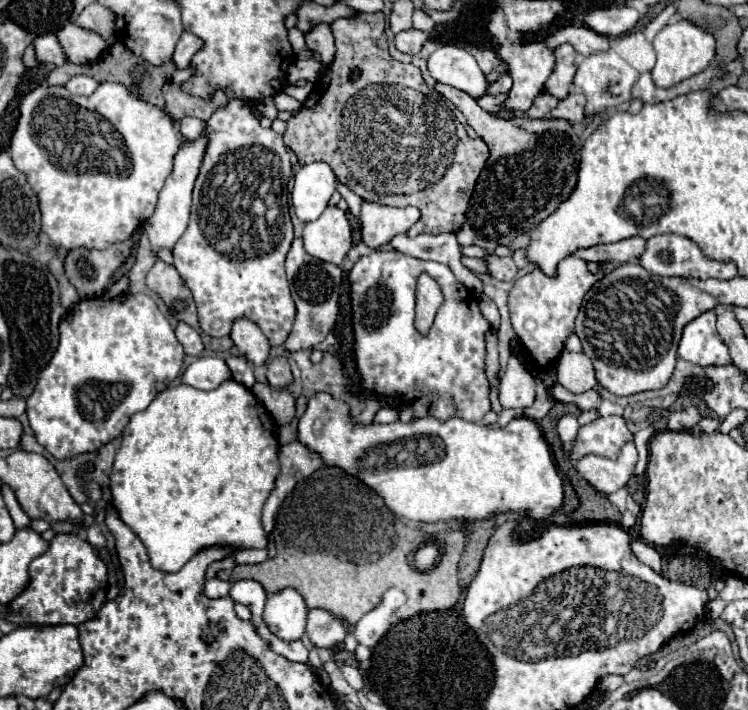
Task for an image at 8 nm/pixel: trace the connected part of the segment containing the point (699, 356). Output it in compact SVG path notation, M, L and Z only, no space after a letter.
M712 310L686 324L678 346L678 358L702 368L732 364L728 348L724 348L724 340L720 340L716 332L716 314Z

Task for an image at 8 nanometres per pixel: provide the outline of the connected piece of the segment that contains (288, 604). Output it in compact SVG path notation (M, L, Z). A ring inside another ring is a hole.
M284 588L268 596L262 620L272 634L276 634L280 640L290 642L300 640L306 632L306 616L308 606L304 604L300 592L294 588Z

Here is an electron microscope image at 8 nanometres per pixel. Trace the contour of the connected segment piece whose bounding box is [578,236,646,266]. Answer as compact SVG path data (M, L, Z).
M640 236L620 240L616 244L600 244L594 248L578 250L578 256L584 260L596 260L596 262L612 262L614 266L624 262L634 262L644 254L646 240Z

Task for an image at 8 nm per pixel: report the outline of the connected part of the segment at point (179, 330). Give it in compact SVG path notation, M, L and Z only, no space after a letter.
M180 322L180 324L176 326L176 338L180 340L180 344L184 346L184 352L186 352L188 356L198 356L198 354L202 354L202 350L204 350L202 338L200 338L200 334L198 334L194 328L190 328L188 324Z

